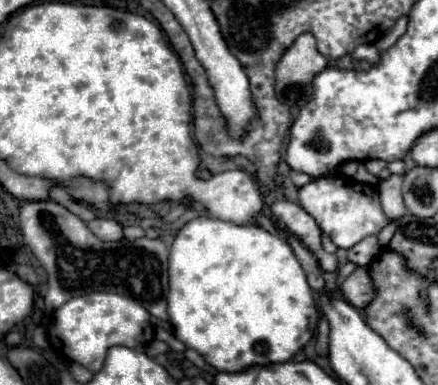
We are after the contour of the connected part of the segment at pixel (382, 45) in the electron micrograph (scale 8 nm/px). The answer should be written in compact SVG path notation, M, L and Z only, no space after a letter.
M403 16L399 18L399 21L397 21L397 25L389 31L389 33L383 33L377 41L375 41L374 46L379 51L387 51L387 49L391 49L397 41L399 41L399 37L407 31L407 23L409 23L408 17Z

